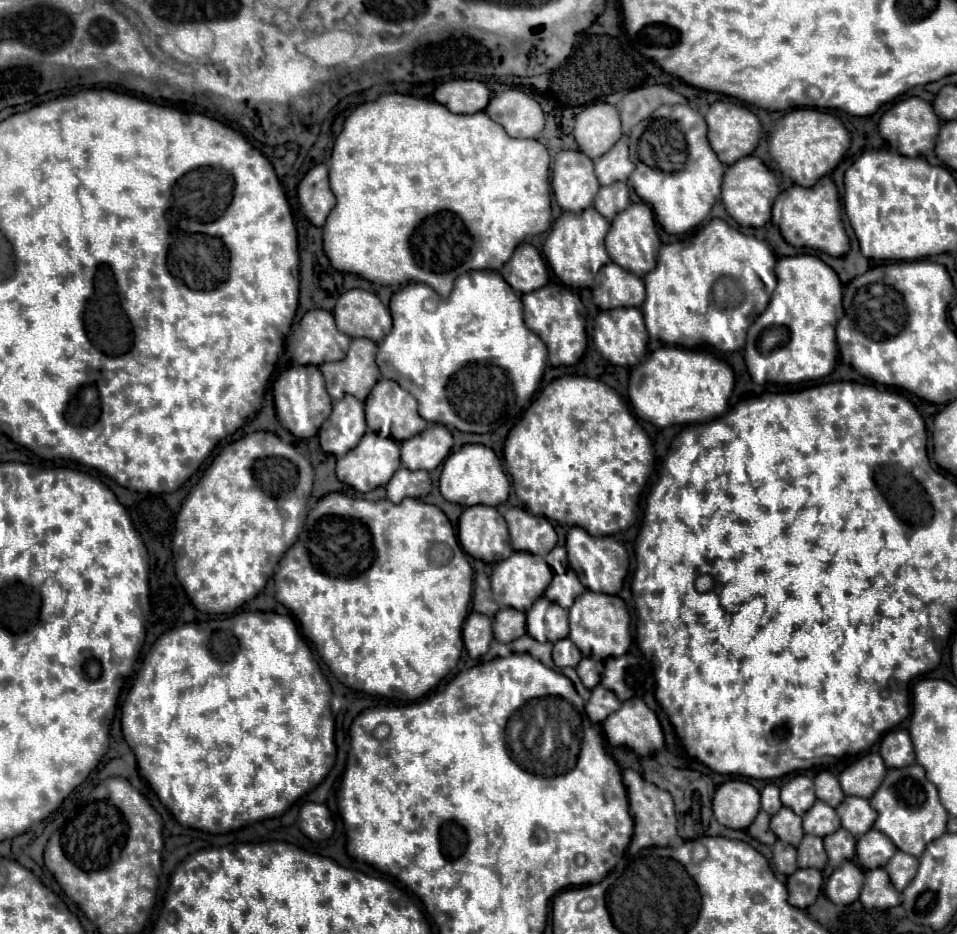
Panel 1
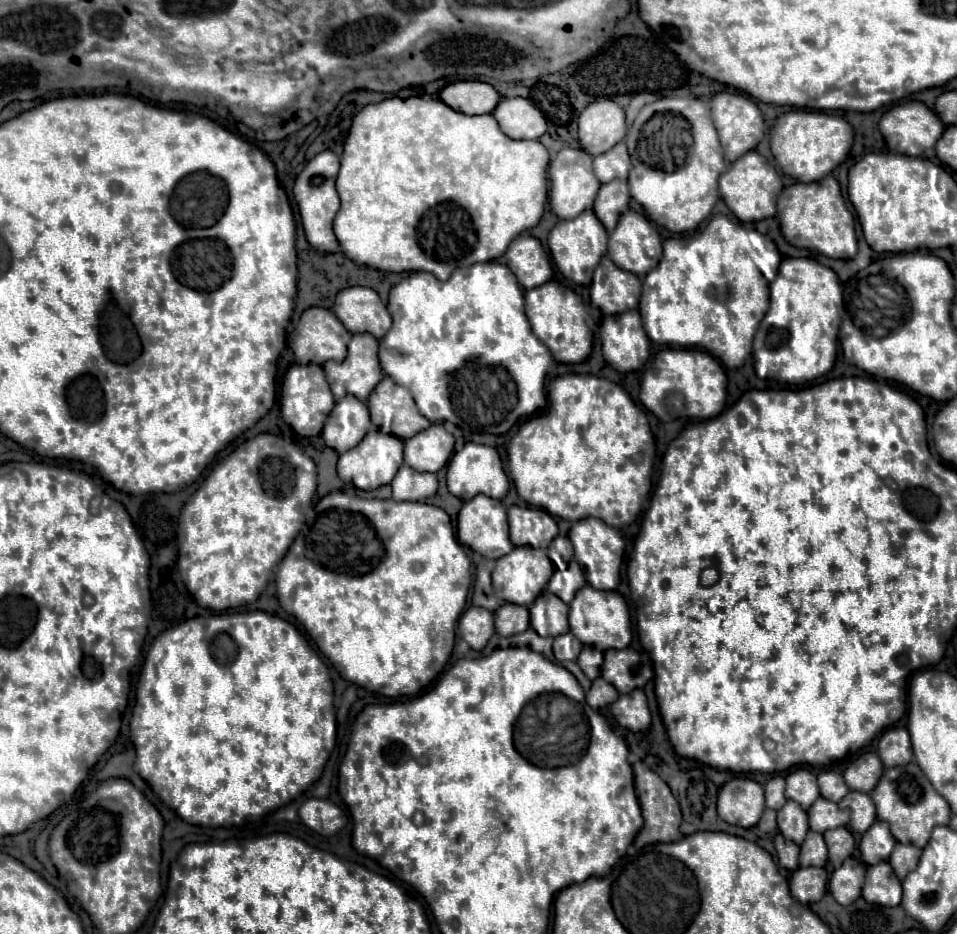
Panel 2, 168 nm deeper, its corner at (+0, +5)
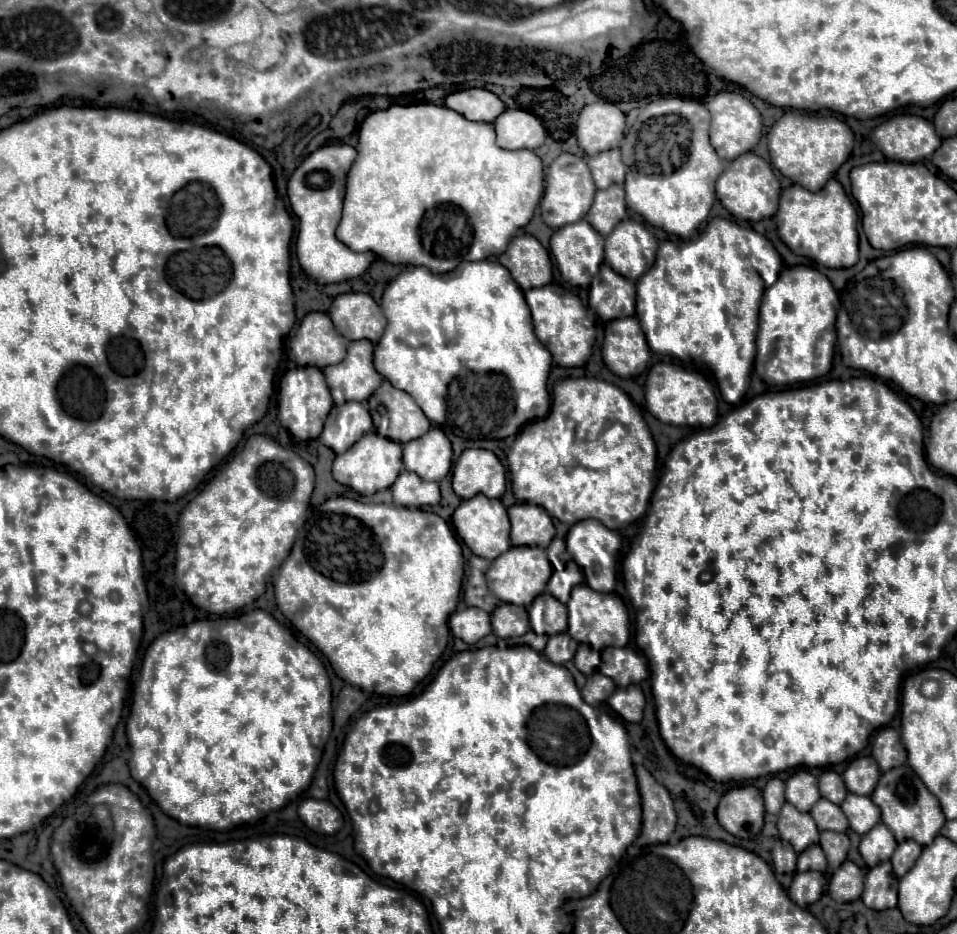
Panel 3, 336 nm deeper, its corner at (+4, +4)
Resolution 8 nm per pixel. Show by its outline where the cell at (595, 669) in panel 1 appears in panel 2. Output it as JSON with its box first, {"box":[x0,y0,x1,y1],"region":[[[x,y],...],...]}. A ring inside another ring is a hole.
{"box":[578,647,602,679],"region":[[[584,647],[578,657],[578,665],[588,679],[596,679],[600,675],[600,667],[602,667],[602,653],[592,647]]]}

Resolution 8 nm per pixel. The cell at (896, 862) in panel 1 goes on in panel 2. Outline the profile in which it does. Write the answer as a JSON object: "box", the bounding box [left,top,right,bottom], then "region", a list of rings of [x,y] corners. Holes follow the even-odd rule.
{"box":[888,843,922,879],"region":[[[896,843],[896,849],[892,851],[892,857],[888,859],[894,873],[896,873],[896,877],[904,879],[906,873],[916,869],[916,861],[920,861],[920,853],[922,853],[922,849],[914,847],[914,845]]]}

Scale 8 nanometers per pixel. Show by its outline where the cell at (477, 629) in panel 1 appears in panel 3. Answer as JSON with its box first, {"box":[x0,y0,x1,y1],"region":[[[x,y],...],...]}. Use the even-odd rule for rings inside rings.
{"box":[448,608,492,644],"region":[[[464,608],[460,612],[454,612],[448,620],[448,626],[452,634],[466,644],[476,644],[480,638],[488,636],[492,632],[490,626],[490,614],[476,608]]]}

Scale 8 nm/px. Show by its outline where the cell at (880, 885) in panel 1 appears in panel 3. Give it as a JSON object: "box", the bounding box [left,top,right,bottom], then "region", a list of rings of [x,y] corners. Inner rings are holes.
{"box":[862,862,898,910],"region":[[[890,862],[868,870],[862,902],[872,910],[896,908],[896,904],[898,904],[898,878],[892,872]]]}

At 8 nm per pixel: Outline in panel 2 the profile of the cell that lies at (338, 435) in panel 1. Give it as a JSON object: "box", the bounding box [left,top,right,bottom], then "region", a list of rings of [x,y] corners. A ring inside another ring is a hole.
{"box":[322,397,370,453],"region":[[[342,397],[328,415],[322,437],[328,447],[336,449],[338,453],[346,453],[362,441],[368,427],[370,415],[366,403],[356,397]]]}

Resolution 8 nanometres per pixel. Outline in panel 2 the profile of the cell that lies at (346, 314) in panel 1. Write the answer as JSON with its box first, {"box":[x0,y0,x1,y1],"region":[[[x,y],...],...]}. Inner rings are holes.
{"box":[332,287,392,339],"region":[[[370,287],[342,289],[336,295],[332,311],[350,333],[370,333],[382,339],[392,325],[386,305]]]}

